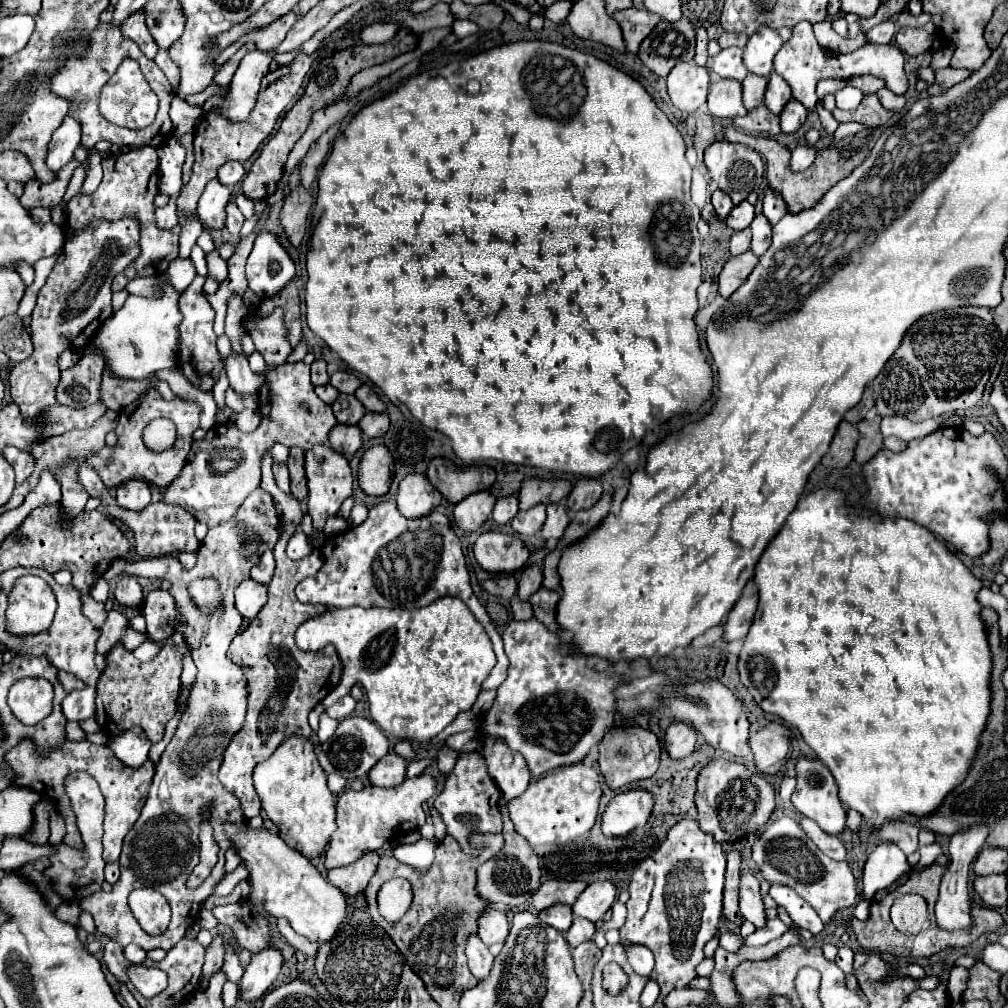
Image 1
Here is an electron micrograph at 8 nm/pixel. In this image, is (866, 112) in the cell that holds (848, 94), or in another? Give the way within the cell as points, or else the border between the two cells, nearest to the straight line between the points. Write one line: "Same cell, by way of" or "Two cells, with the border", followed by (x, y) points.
Two cells, with the border (836, 108), (845, 111), (853, 111), (853, 109), (856, 109), (861, 104), (861, 101), (863, 100), (864, 96)

